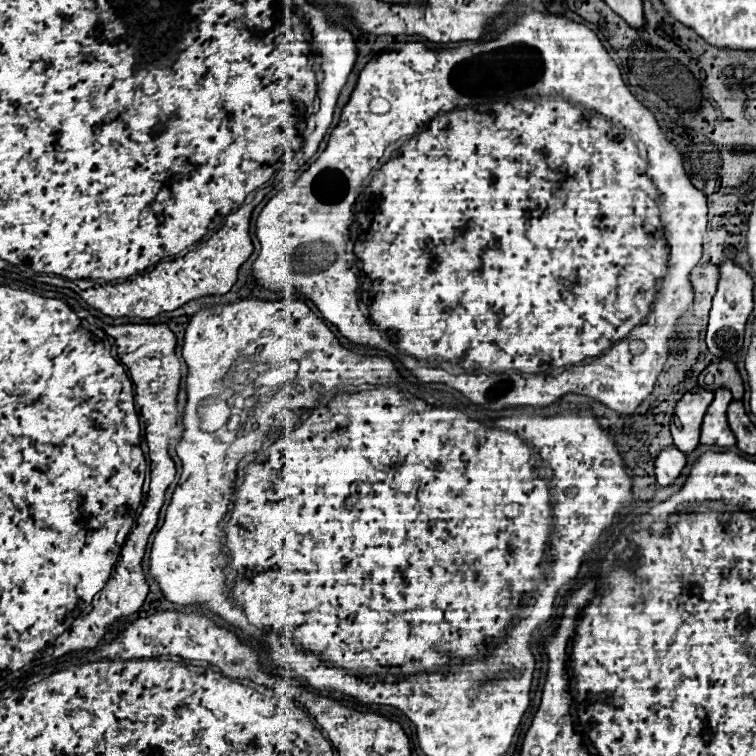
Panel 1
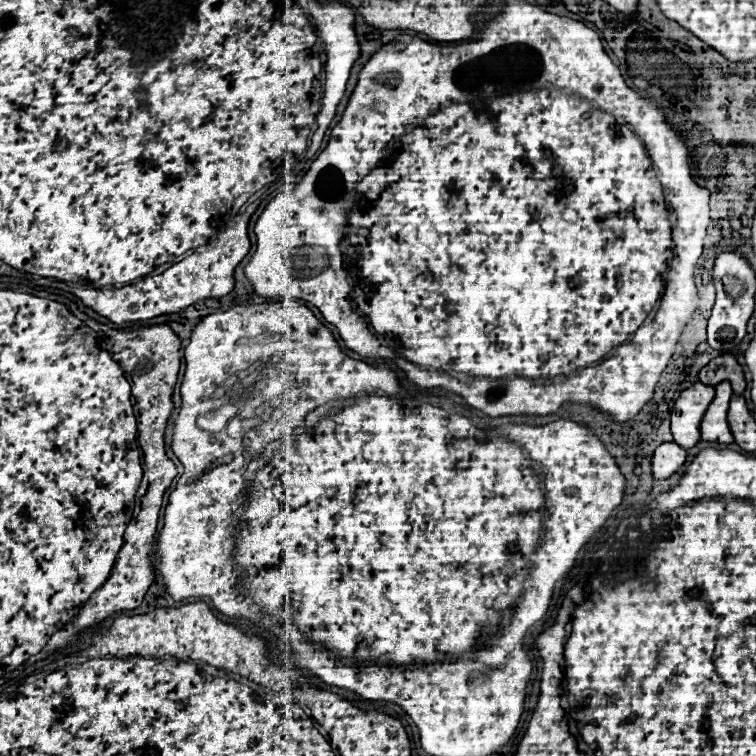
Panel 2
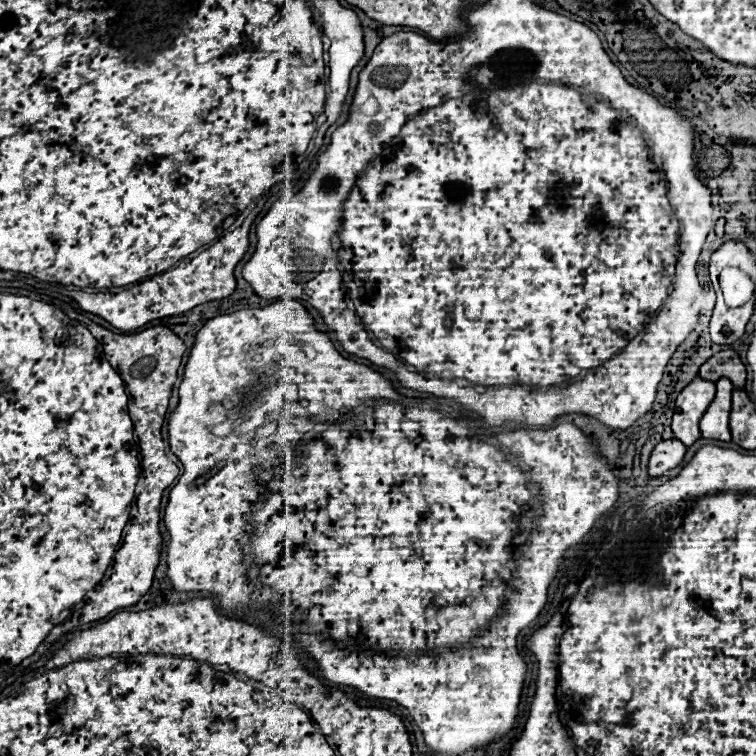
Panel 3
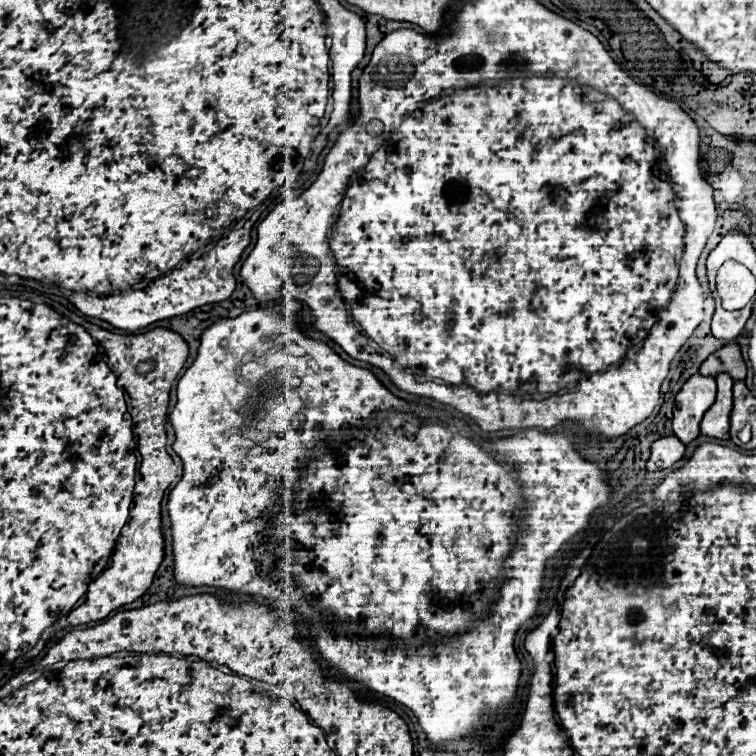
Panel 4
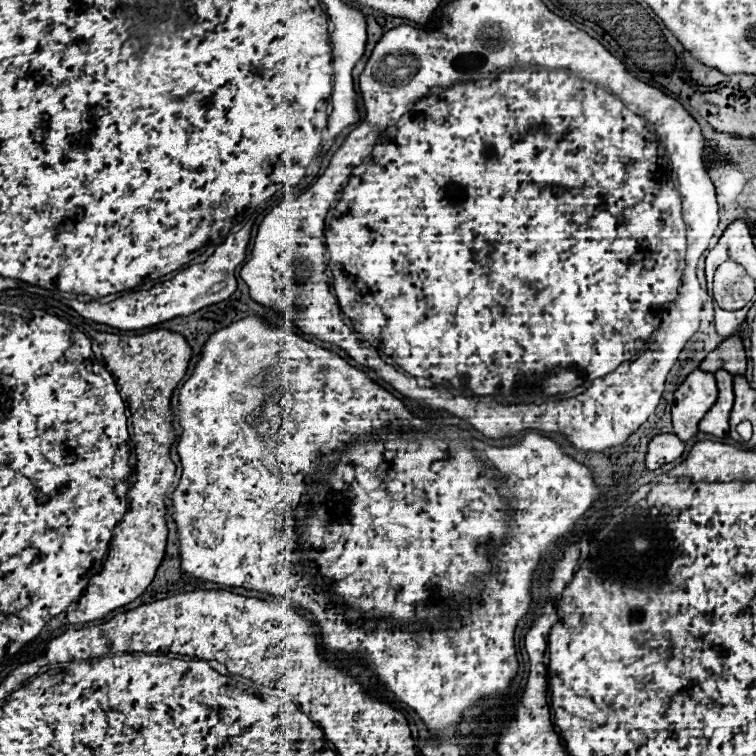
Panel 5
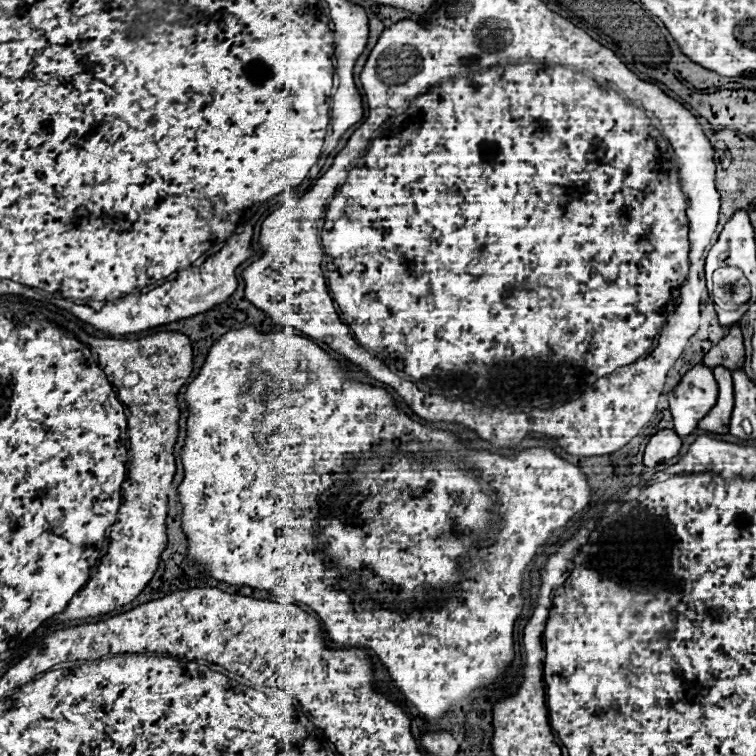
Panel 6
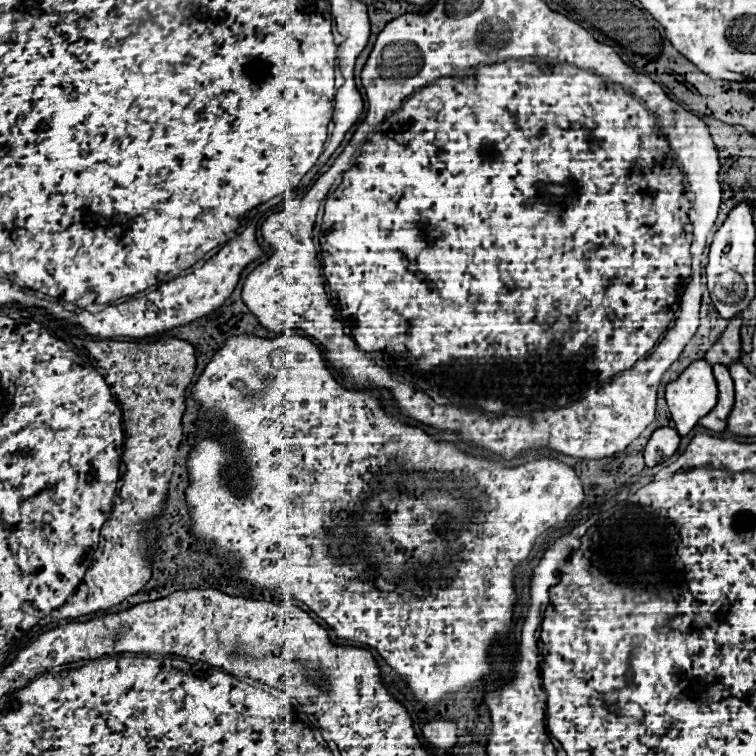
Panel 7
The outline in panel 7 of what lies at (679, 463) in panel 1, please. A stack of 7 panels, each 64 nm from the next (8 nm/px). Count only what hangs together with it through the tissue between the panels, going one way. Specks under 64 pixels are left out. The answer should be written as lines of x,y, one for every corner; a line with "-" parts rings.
656,428
644,448
646,466
656,466
656,452
664,452
668,458
678,450
680,434
672,428

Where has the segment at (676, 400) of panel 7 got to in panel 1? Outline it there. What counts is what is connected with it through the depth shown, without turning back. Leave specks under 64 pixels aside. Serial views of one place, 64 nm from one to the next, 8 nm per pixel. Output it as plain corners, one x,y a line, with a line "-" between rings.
692,388
690,392
686,392
680,402
676,404
674,410
674,420
680,420
680,428
672,422
672,436
674,436
674,446
680,448
682,452
692,452
700,442
700,426
702,426
702,418
706,414
706,408
710,406
714,398
714,392
706,390
706,388

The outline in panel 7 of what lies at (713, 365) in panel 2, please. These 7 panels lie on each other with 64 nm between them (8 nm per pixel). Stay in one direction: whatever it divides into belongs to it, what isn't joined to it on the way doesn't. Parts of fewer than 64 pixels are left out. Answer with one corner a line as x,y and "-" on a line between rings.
736,314
730,322
728,328
722,332
722,336
716,340
716,344
706,352
706,362
710,364
732,364
740,360
740,324
742,318

